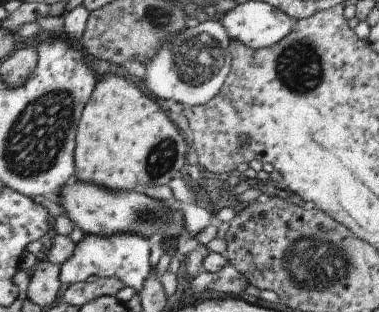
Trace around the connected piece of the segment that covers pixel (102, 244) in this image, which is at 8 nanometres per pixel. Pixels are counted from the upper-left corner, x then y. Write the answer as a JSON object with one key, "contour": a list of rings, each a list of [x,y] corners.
{"contour":[[[85,233],[84,239],[76,244],[76,249],[63,264],[61,278],[66,285],[86,282],[90,277],[120,277],[136,294],[142,295],[146,281],[152,273],[152,245],[154,237],[142,237],[142,233],[118,233],[118,235]]]}

